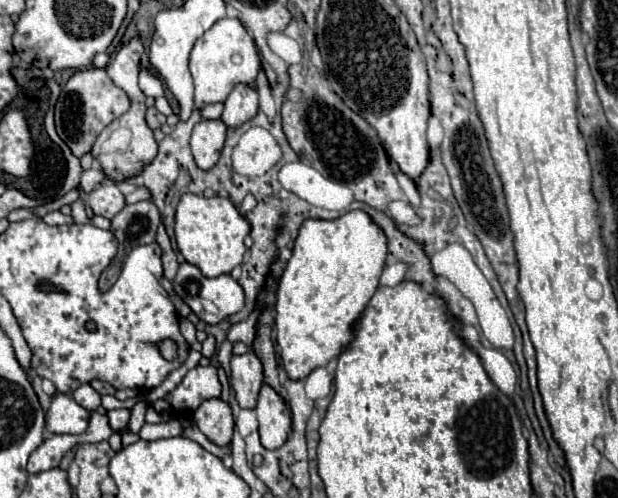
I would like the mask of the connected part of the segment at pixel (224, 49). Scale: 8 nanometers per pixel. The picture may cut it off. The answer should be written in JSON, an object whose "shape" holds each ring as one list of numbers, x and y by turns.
{"shape":[[223,18,215,22,193,46,191,58,189,58,189,70,195,82,195,108,203,110,207,104,225,102,233,86,247,84,255,88,257,74,263,68,261,54,257,50,257,44,253,36,247,32,247,28,233,18]]}

